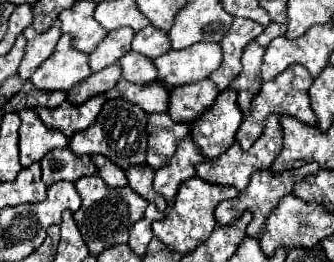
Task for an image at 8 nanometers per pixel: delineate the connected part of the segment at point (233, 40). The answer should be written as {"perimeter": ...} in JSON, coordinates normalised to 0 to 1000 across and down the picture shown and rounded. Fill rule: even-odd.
{"perimeter":[[[704,69],[680,137],[668,137],[668,153],[656,160],[662,191],[668,191],[668,237],[662,252],[626,290],[656,344],[674,344],[698,298],[722,275],[722,206],[728,183],[763,153],[775,130],[787,122],[787,99],[769,84],[751,84],[740,69]]]}

